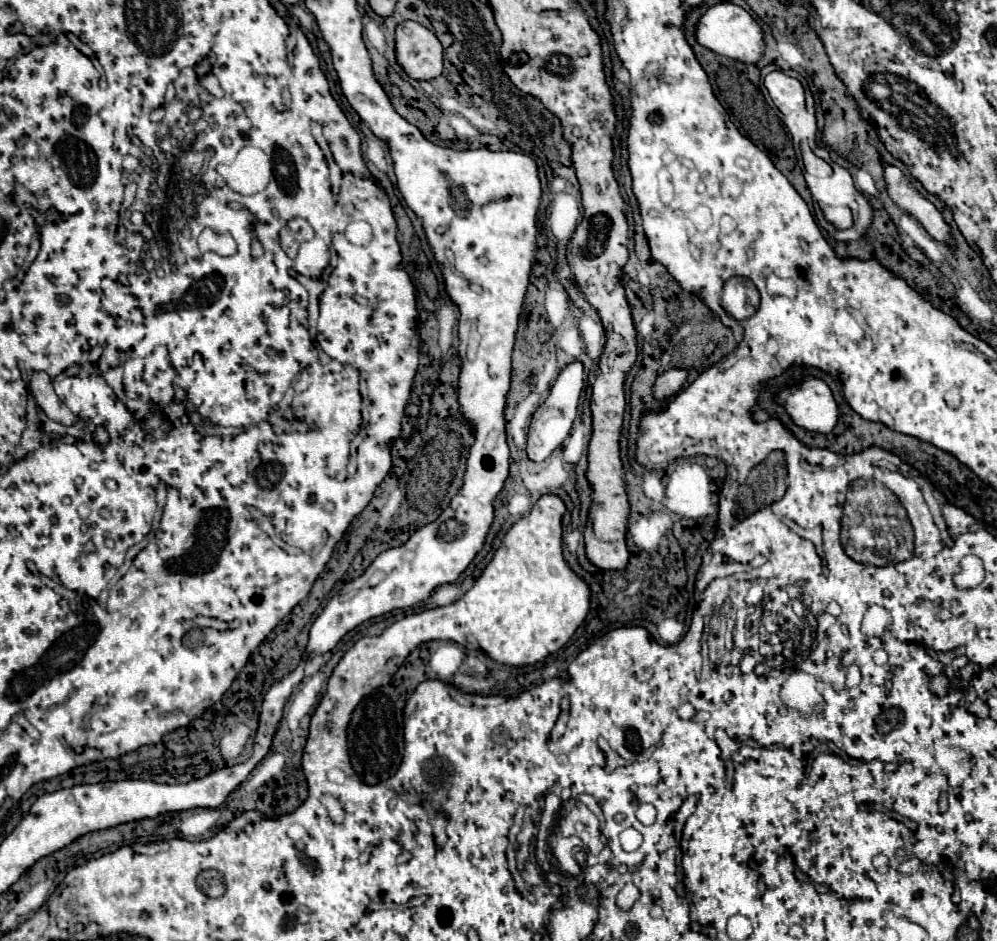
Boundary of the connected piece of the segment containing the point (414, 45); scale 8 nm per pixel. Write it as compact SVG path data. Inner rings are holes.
M412 20L396 25L396 59L412 79L434 79L442 73L442 43Z

